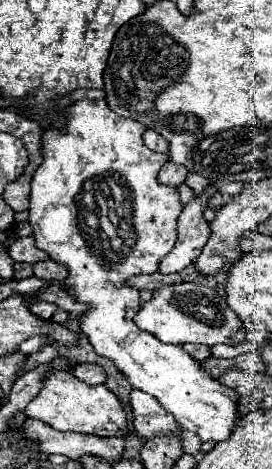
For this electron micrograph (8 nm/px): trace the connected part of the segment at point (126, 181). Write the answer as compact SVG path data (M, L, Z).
M79 99L65 107L63 129L45 127L41 133L43 163L37 167L31 179L31 207L29 223L37 247L49 253L49 257L61 265L67 265L69 277L65 289L81 303L89 303L91 309L81 319L81 329L89 337L95 351L109 357L135 389L153 395L175 421L201 437L201 441L227 441L233 435L235 421L241 417L239 393L223 385L217 377L209 375L187 351L179 345L157 341L155 335L137 329L133 315L139 305L139 291L125 285L125 277L137 273L157 271L161 259L173 249L177 241L177 217L183 209L179 191L171 185L163 185L157 179L167 155L151 151L143 143L145 127L135 119L125 119L113 113L105 99Z

